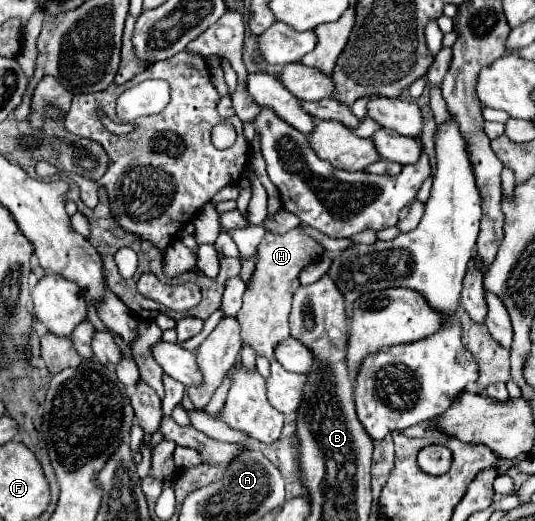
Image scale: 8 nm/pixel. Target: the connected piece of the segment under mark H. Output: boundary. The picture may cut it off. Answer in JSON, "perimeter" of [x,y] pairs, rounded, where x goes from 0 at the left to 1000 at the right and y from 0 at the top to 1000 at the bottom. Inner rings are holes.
{"perimeter":[[[550,438],[538,449],[497,449],[493,461],[482,472],[482,507],[471,530],[471,545],[464,549],[460,564],[456,564],[456,583],[449,591],[449,603],[441,607],[449,626],[452,626],[452,656],[467,660],[479,679],[493,679],[501,691],[512,691],[512,668],[516,656],[523,656],[523,649],[538,649],[542,633],[538,633],[538,603],[542,603],[542,583],[546,583],[546,564],[550,557],[561,549],[557,541],[557,526],[564,514],[572,514],[576,507],[583,507],[587,499],[594,499],[606,488],[606,476],[579,453],[572,453],[564,445],[564,438]]]}

